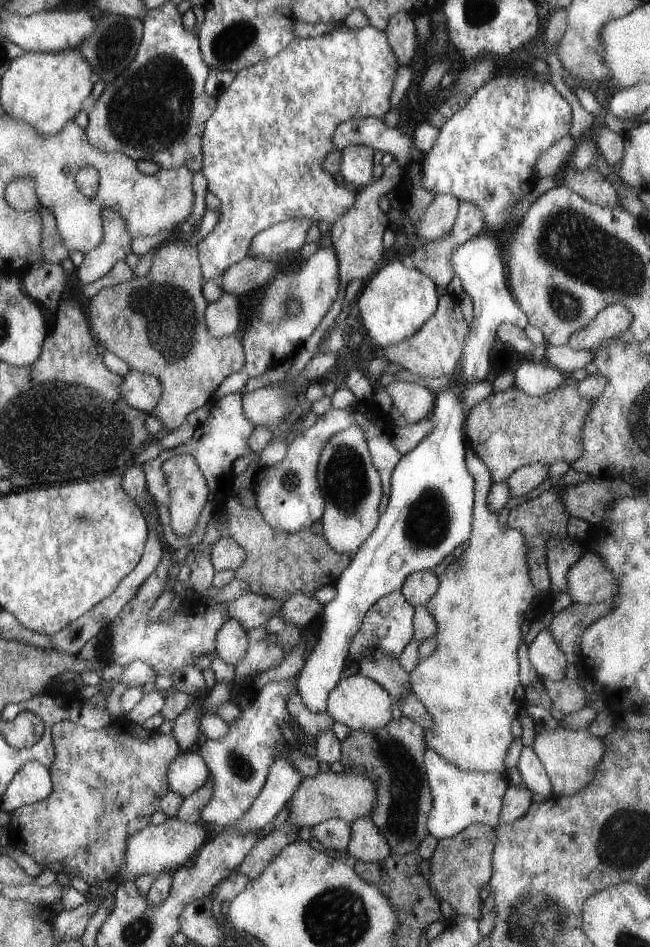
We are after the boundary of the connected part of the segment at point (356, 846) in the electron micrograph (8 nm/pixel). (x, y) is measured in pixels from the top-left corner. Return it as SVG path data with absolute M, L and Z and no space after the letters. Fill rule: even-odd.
M370 817L357 818L351 825L347 852L352 861L380 862L391 854L391 848Z

